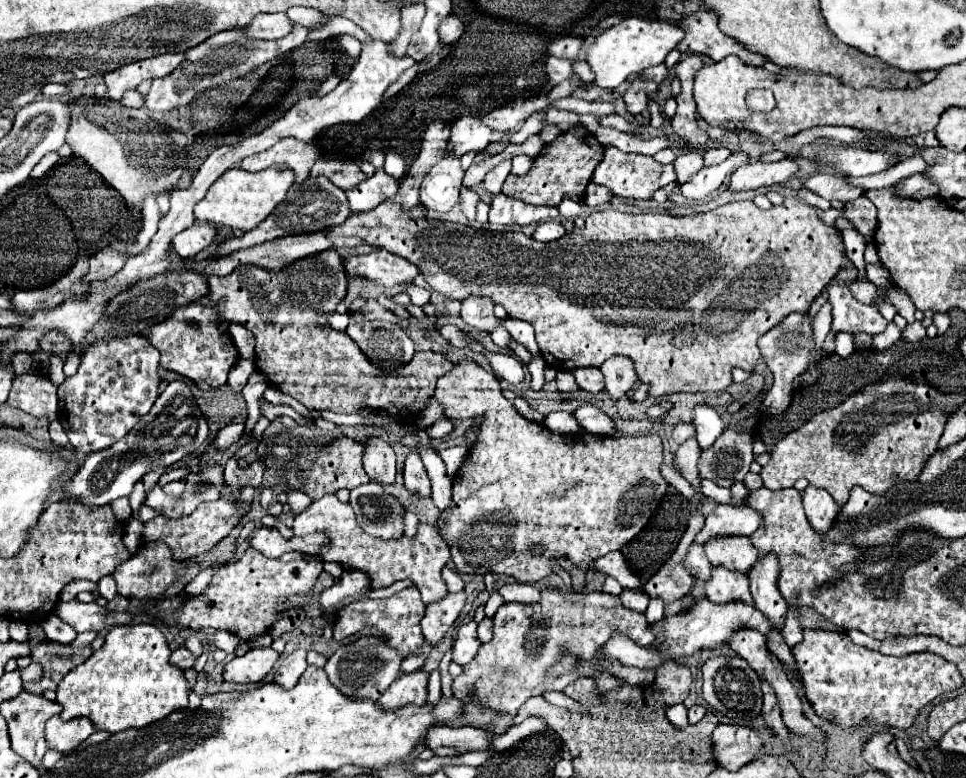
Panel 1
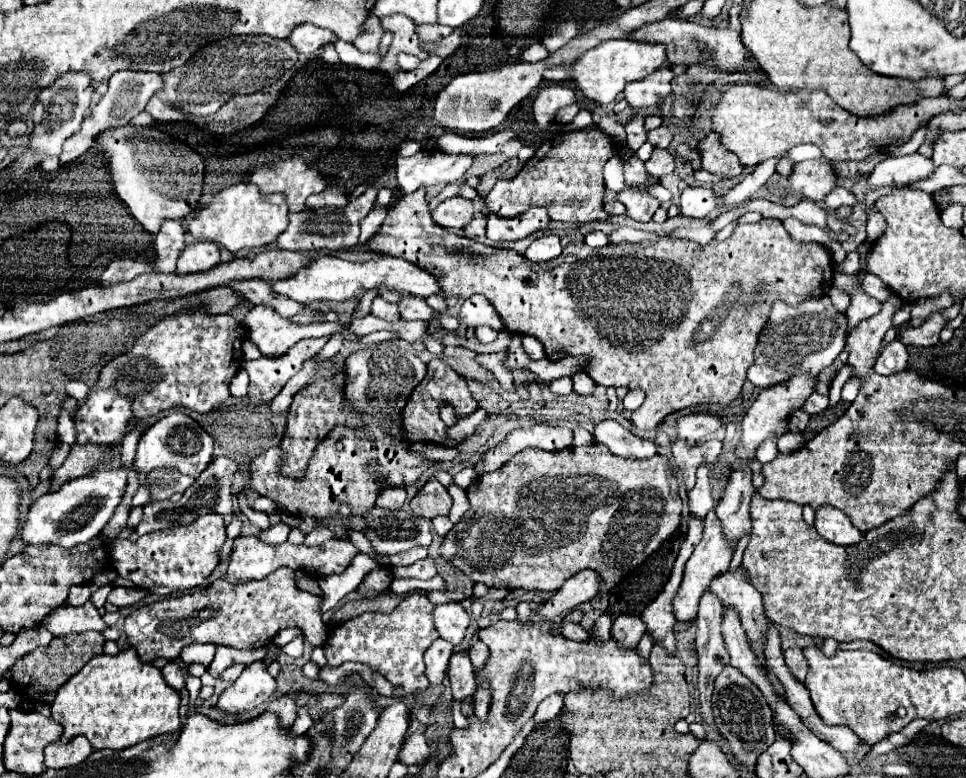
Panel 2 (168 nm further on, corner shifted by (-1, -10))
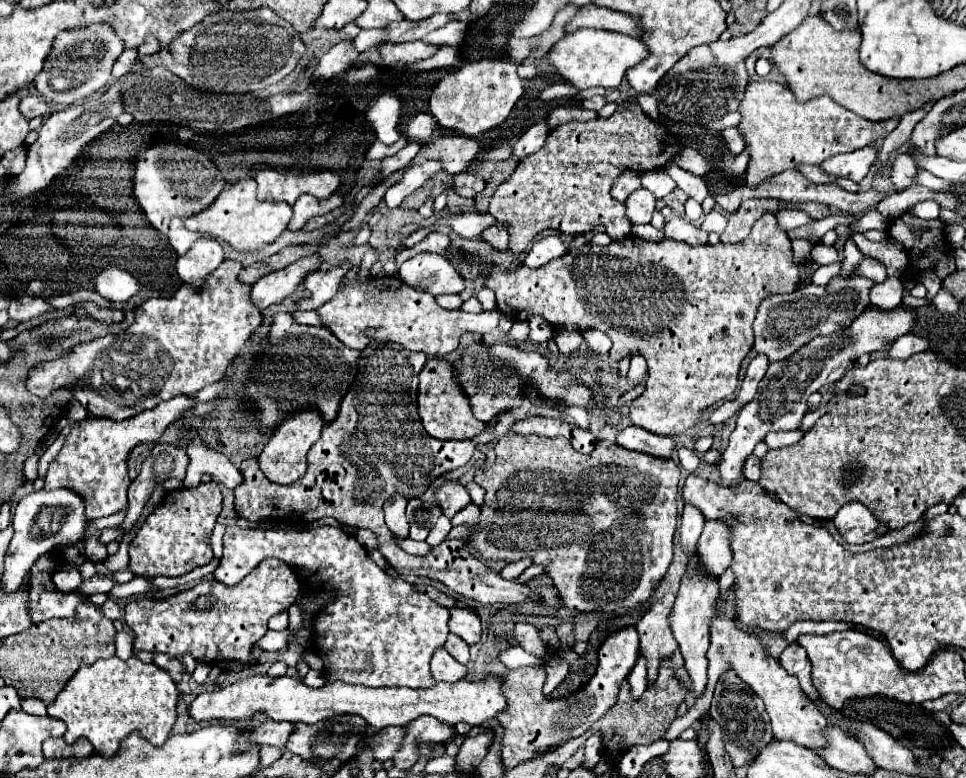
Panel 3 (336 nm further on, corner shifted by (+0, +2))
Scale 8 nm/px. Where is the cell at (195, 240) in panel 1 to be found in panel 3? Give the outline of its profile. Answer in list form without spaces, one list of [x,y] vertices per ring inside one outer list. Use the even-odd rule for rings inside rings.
[[[214,238],[194,242],[192,250],[176,260],[176,272],[184,284],[200,288],[204,280],[224,262],[224,250]]]

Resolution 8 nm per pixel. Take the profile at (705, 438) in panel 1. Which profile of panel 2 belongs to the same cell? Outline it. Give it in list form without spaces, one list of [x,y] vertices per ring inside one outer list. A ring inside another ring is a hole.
[[[703,462],[697,468],[697,484],[689,492],[689,510],[699,514],[699,518],[705,518],[705,514],[713,508],[715,502],[711,498],[711,488],[709,488],[709,464]]]

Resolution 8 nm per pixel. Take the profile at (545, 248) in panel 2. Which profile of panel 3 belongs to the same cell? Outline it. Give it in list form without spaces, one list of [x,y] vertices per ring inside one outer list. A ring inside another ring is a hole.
[[[552,234],[552,236],[546,236],[546,238],[534,242],[532,250],[528,252],[528,256],[524,260],[524,266],[542,268],[544,264],[548,264],[564,254],[566,254],[566,246],[562,244],[562,240],[556,234]]]

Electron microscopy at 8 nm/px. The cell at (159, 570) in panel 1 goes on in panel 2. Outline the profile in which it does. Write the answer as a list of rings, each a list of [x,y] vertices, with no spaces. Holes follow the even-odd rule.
[[[115,586],[109,596],[107,596],[107,602],[115,604],[117,608],[125,608],[125,606],[133,606],[137,604],[139,600],[143,600],[145,596],[149,596],[149,590],[145,588],[125,588],[125,586]]]

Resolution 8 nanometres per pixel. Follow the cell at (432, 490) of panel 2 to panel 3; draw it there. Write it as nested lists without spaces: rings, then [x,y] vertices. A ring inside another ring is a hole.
[[[446,482],[446,486],[442,486],[436,492],[436,496],[438,496],[438,502],[442,504],[442,512],[448,518],[452,518],[456,512],[460,512],[462,508],[466,508],[472,502],[468,490],[458,482]]]

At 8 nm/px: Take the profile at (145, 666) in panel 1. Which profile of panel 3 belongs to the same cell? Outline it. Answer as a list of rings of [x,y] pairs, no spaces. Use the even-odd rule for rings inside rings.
[[[112,656],[80,668],[48,708],[48,714],[66,724],[66,744],[88,738],[100,756],[110,758],[118,752],[118,742],[130,732],[142,734],[152,746],[162,746],[176,722],[176,702],[178,690],[174,680],[156,664],[144,664],[136,656],[126,662]]]

